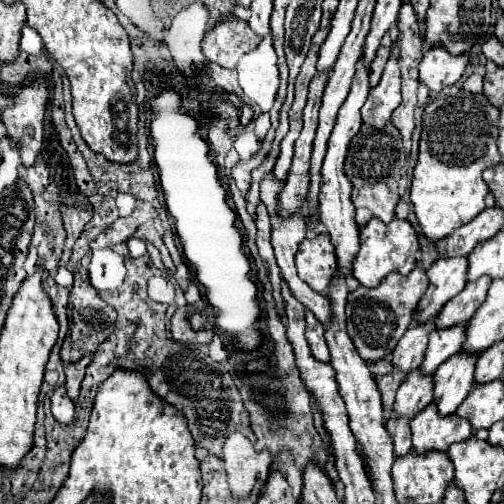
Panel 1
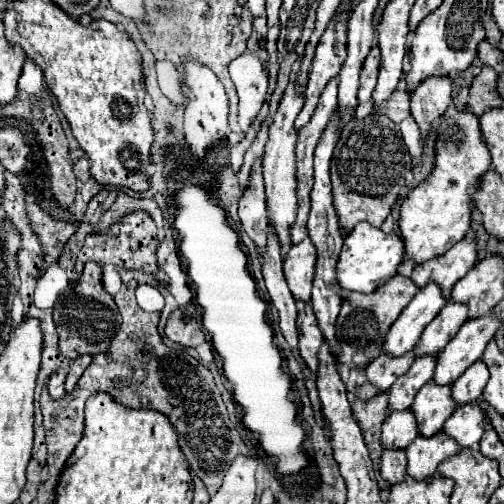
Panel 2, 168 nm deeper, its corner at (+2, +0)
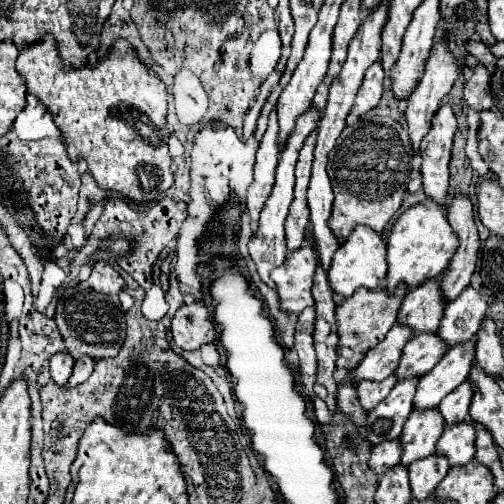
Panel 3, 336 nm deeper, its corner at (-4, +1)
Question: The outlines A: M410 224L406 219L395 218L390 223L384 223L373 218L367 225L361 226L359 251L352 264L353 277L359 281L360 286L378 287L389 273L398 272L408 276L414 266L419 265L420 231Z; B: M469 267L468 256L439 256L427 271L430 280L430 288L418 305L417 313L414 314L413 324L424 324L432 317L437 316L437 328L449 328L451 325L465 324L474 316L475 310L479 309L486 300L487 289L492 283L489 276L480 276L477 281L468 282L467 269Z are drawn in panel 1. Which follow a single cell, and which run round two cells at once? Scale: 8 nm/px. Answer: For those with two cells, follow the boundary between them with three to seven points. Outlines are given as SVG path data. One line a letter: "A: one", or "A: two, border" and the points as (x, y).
A: one
B: two, border (468, 282), (441, 307), (437, 315)

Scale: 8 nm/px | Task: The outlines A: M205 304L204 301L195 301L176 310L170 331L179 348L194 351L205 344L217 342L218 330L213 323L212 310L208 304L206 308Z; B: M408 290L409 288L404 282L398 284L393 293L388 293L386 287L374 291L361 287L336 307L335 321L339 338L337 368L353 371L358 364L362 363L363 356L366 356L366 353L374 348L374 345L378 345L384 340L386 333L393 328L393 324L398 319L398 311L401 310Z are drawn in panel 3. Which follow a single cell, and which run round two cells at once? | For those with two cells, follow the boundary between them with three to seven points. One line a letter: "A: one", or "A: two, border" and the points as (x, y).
A: one
B: one

